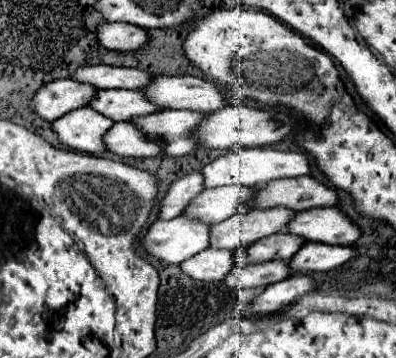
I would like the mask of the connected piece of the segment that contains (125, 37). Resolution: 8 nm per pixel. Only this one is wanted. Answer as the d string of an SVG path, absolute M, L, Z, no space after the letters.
M102 21L98 25L96 37L102 47L114 51L136 51L148 41L144 29L126 23L108 23L108 21Z

